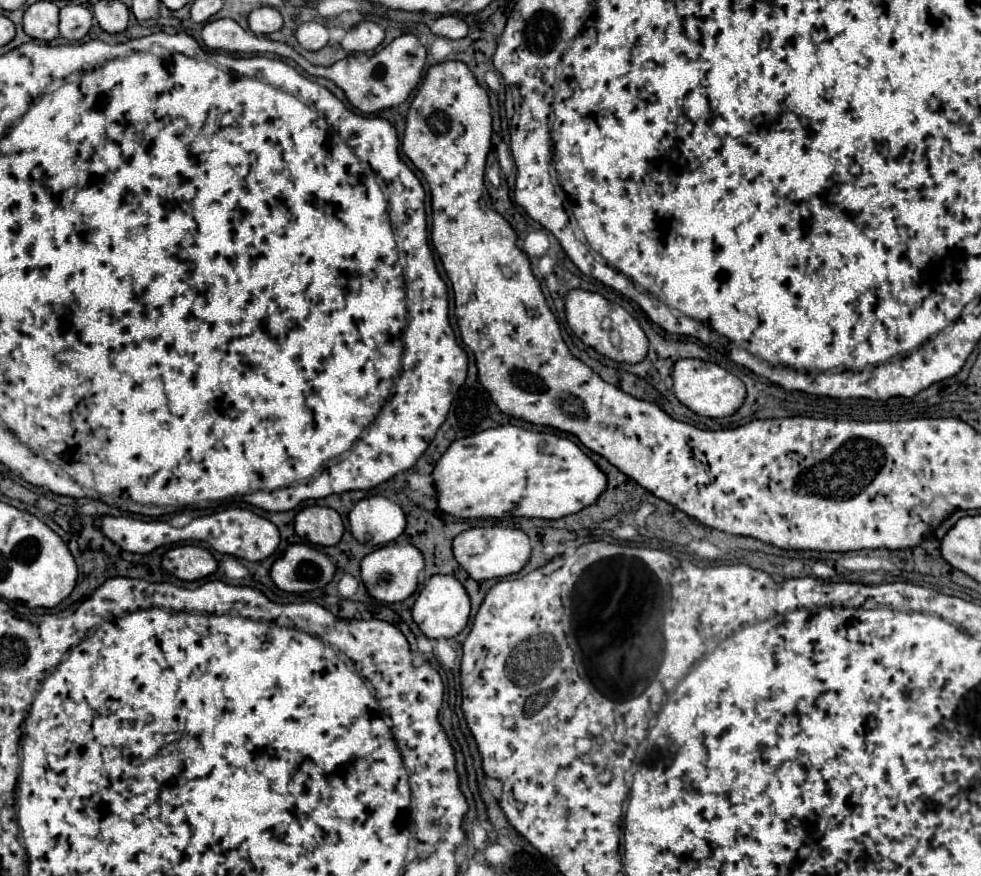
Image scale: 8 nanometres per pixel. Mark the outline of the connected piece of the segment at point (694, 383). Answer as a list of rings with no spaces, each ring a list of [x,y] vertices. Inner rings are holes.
[[[702,359],[676,361],[674,369],[672,369],[672,381],[674,381],[672,389],[674,389],[674,395],[678,397],[678,401],[684,403],[694,413],[704,415],[704,417],[732,415],[742,405],[744,395],[746,395],[746,387],[736,375],[728,373],[726,369],[718,367],[716,363],[708,363]]]

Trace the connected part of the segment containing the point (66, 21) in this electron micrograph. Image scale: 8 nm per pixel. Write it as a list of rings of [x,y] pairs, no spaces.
[[[66,5],[60,9],[60,37],[78,41],[92,27],[92,13],[82,5]]]

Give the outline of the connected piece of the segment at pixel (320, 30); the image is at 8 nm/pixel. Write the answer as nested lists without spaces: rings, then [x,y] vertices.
[[[308,21],[302,23],[296,29],[296,39],[298,43],[308,49],[308,51],[318,51],[328,43],[328,27],[318,23],[318,21]]]

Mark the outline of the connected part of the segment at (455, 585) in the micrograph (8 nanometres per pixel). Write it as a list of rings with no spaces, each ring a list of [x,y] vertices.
[[[434,575],[418,593],[416,603],[412,607],[412,619],[420,627],[420,631],[430,639],[448,639],[458,635],[470,615],[470,599],[456,577],[450,575]]]

